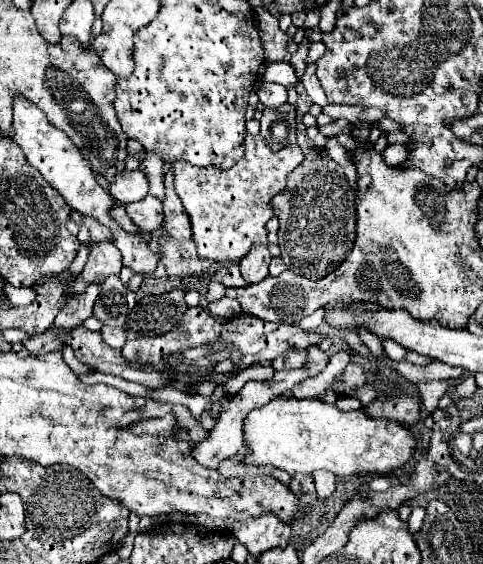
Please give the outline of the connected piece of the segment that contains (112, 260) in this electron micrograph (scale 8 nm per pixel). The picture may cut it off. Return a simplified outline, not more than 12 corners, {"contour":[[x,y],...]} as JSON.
{"contour":[[95,243],[83,273],[65,295],[119,275],[121,253],[113,243]]}

